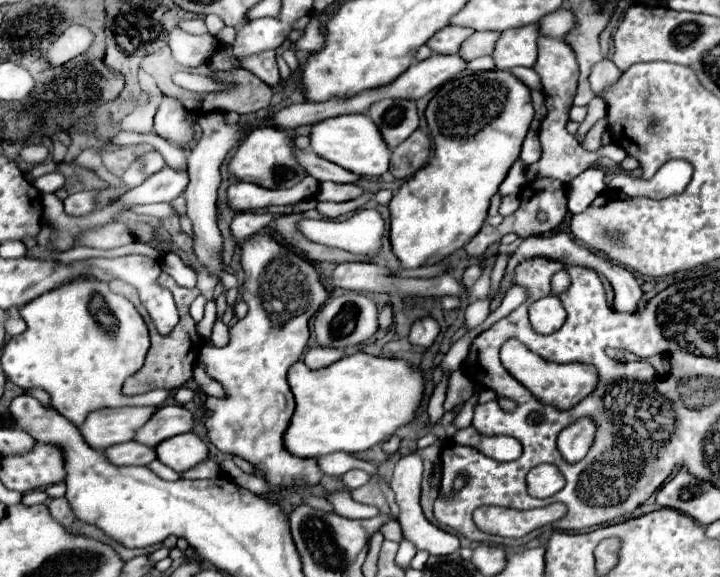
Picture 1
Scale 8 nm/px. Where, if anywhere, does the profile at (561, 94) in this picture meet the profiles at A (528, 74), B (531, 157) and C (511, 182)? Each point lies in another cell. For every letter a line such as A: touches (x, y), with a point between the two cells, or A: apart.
A: touches (538, 77)
B: touches (539, 159)
C: touches (523, 174)

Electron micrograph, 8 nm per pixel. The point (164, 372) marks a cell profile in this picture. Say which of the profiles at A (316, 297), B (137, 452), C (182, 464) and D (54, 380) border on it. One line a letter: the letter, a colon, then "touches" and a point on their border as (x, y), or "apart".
A: touches (199, 351)
B: apart
C: apart
D: touches (137, 371)

